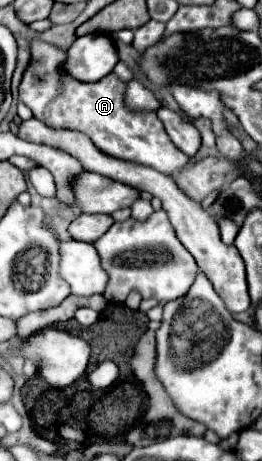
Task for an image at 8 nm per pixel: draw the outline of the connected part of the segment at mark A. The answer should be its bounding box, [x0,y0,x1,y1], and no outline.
[19,40,189,176]

